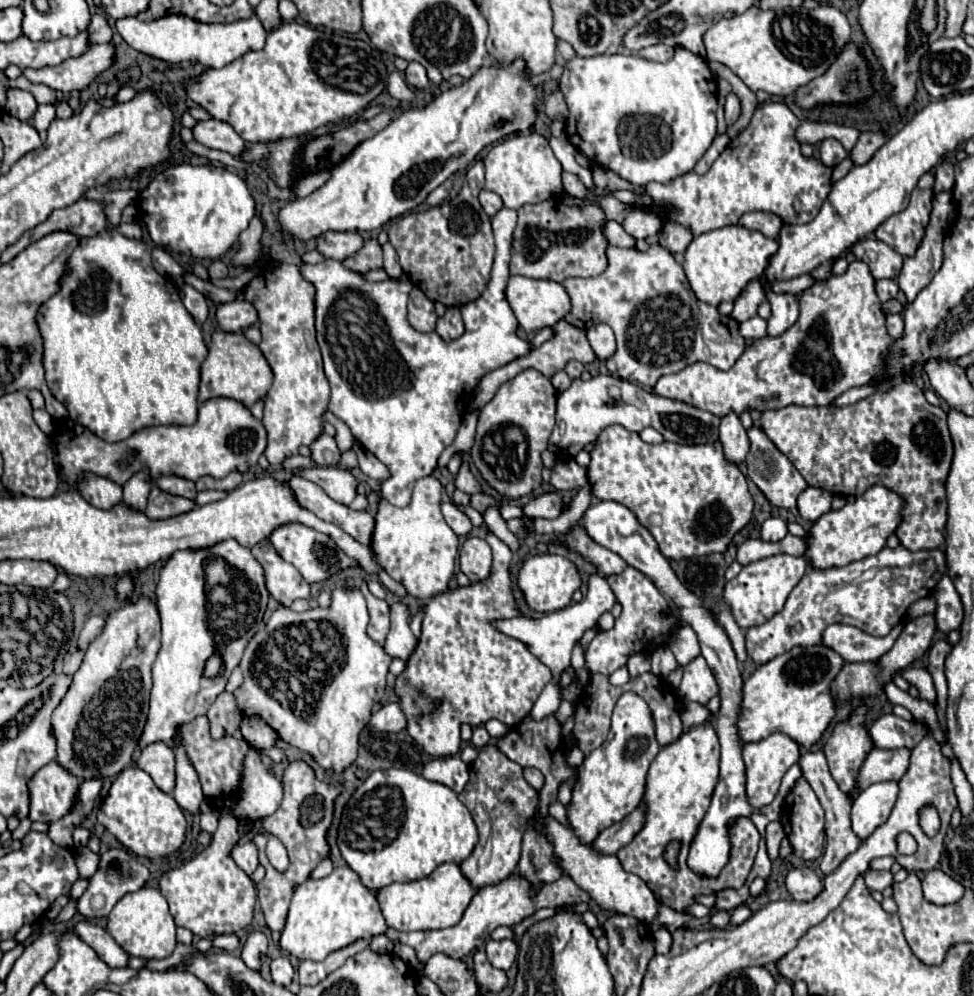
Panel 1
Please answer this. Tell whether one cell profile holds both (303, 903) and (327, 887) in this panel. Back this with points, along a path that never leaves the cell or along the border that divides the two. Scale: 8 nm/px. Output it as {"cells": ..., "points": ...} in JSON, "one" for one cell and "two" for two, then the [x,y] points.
{"cells":"one","points":[[318,903]]}

